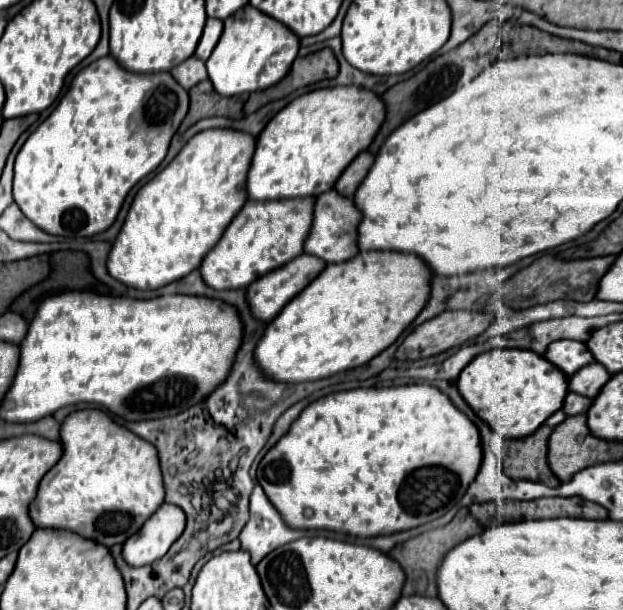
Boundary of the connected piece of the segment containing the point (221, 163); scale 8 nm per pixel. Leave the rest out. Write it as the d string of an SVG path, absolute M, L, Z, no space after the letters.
M206 129L206 131L198 133L198 135L194 135L194 137L182 147L182 151L172 159L172 163L170 163L168 167L164 167L156 177L152 177L146 185L142 185L140 191L136 193L134 203L132 203L128 215L126 215L126 221L124 221L124 225L122 225L122 229L120 229L120 233L118 233L118 237L116 237L110 253L108 253L108 259L106 259L106 269L108 269L108 273L110 273L116 281L120 281L122 285L126 285L126 287L134 287L134 289L140 289L140 291L154 291L154 289L164 287L164 285L168 285L168 283L172 283L172 281L178 281L178 279L186 277L188 273L192 273L194 269L198 269L200 263L202 263L202 259L204 259L204 255L218 243L218 239L222 237L224 229L230 225L230 221L234 219L234 215L236 215L236 213L244 207L244 203L246 203L246 201L244 201L244 173L248 173L248 165L250 165L250 161L252 161L254 147L256 147L256 139L254 139L254 137L250 137L248 133L242 133L242 131L234 131L234 129Z

